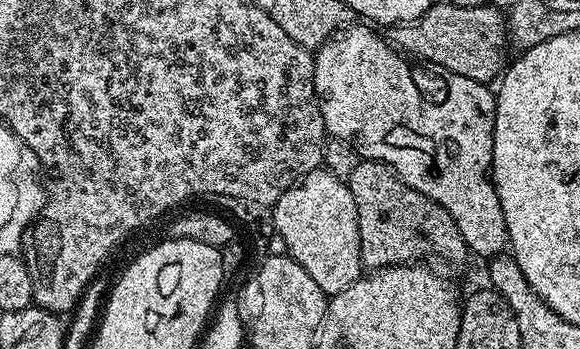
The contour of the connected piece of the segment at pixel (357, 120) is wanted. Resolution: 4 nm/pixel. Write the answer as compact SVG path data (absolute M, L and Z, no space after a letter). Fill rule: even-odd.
M354 26L343 27L313 52L314 94L318 96L327 136L348 141L361 158L387 163L412 189L448 209L452 221L456 221L456 229L460 229L473 254L475 251L483 255L486 261L503 254L508 247L506 222L490 177L496 121L495 92L487 84L447 74L446 96L439 103L433 103L422 96L409 65L405 63L407 60L383 36L382 40L373 31L373 26Z

